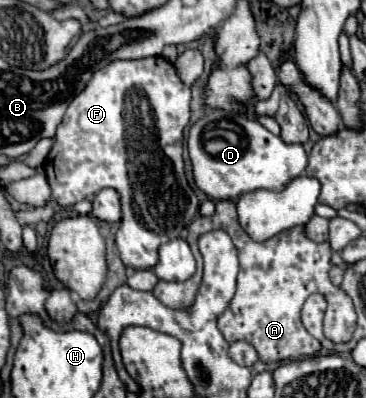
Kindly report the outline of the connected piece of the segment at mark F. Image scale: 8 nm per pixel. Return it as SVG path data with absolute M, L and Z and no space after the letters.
M151 56L151 58L139 58L139 60L113 60L109 62L107 66L99 68L91 80L87 82L87 86L71 100L65 116L63 116L63 122L59 124L57 128L57 134L55 134L55 144L45 160L45 172L49 176L49 186L51 186L51 192L53 192L53 198L65 206L69 204L69 194L97 194L101 188L115 188L117 192L121 194L135 194L135 204L133 200L127 200L125 196L125 204L123 204L123 218L121 218L121 226L115 234L115 246L119 250L119 256L121 256L121 262L127 266L127 268L135 268L135 270L151 270L155 268L155 264L159 262L159 246L177 238L181 234L181 230L195 218L195 214L199 212L199 200L195 196L195 192L191 190L191 186L187 184L187 178L185 178L185 170L183 170L183 130L185 126L189 124L189 102L191 102L191 90L189 86L185 86L181 82L181 78L177 76L177 70L171 62L167 62L163 56Z

